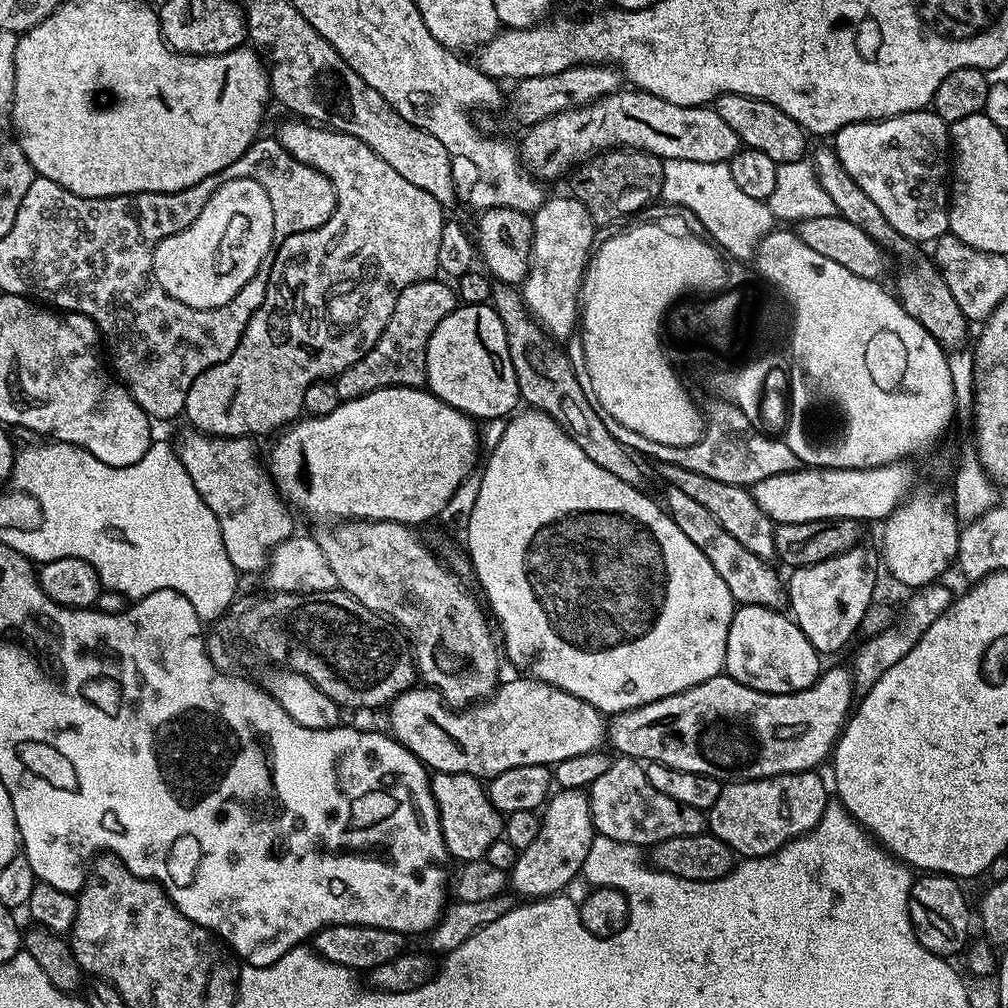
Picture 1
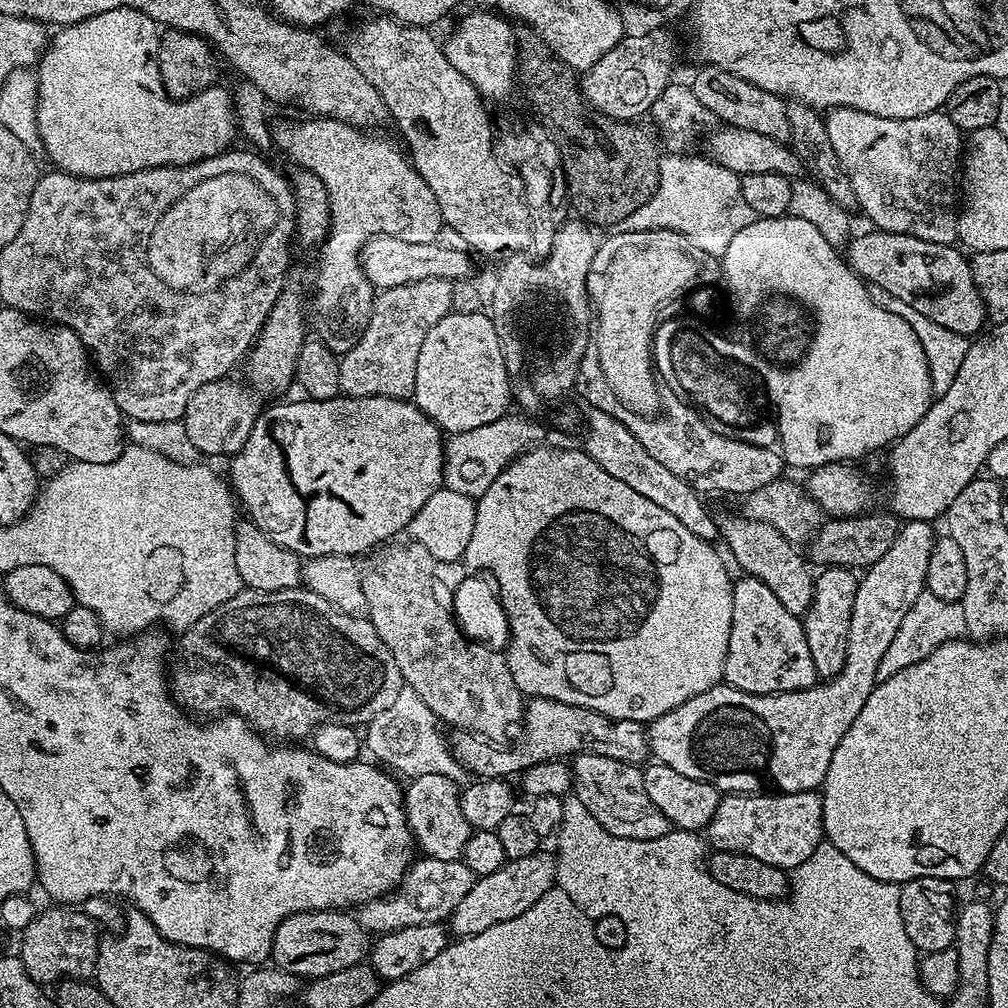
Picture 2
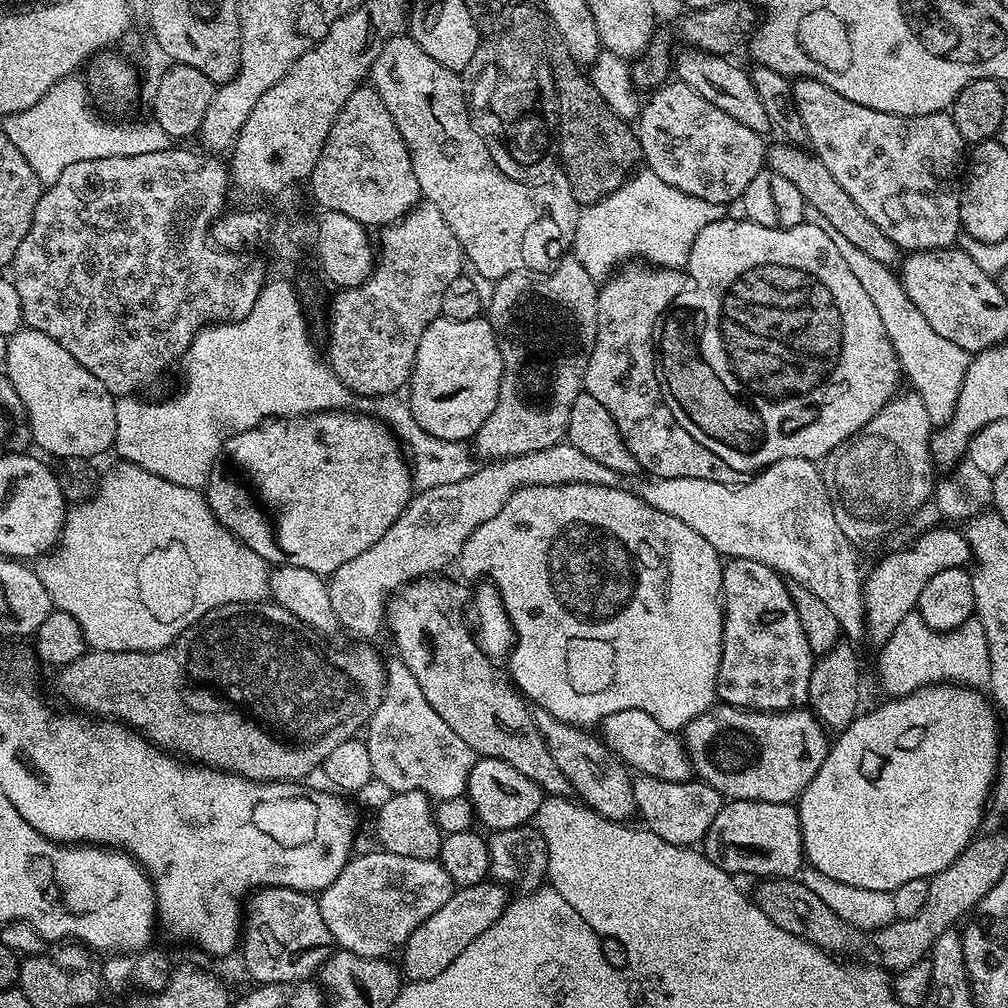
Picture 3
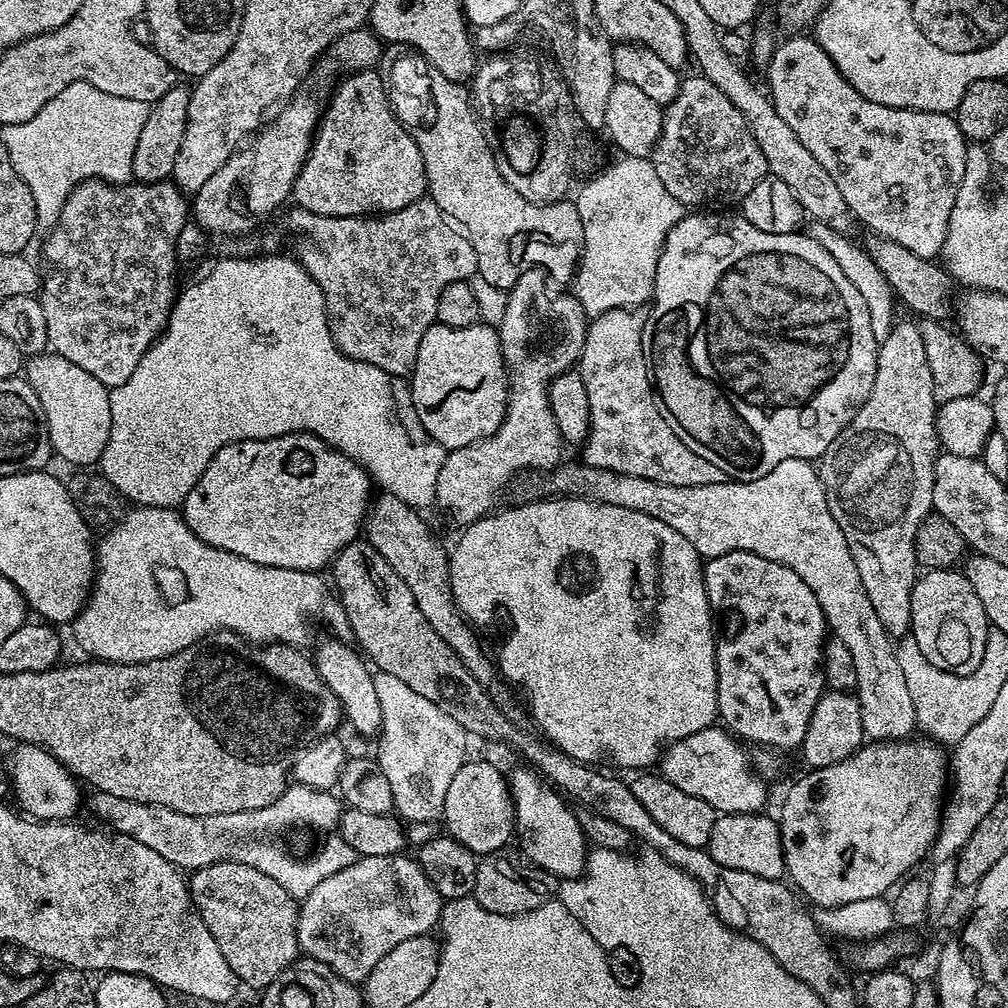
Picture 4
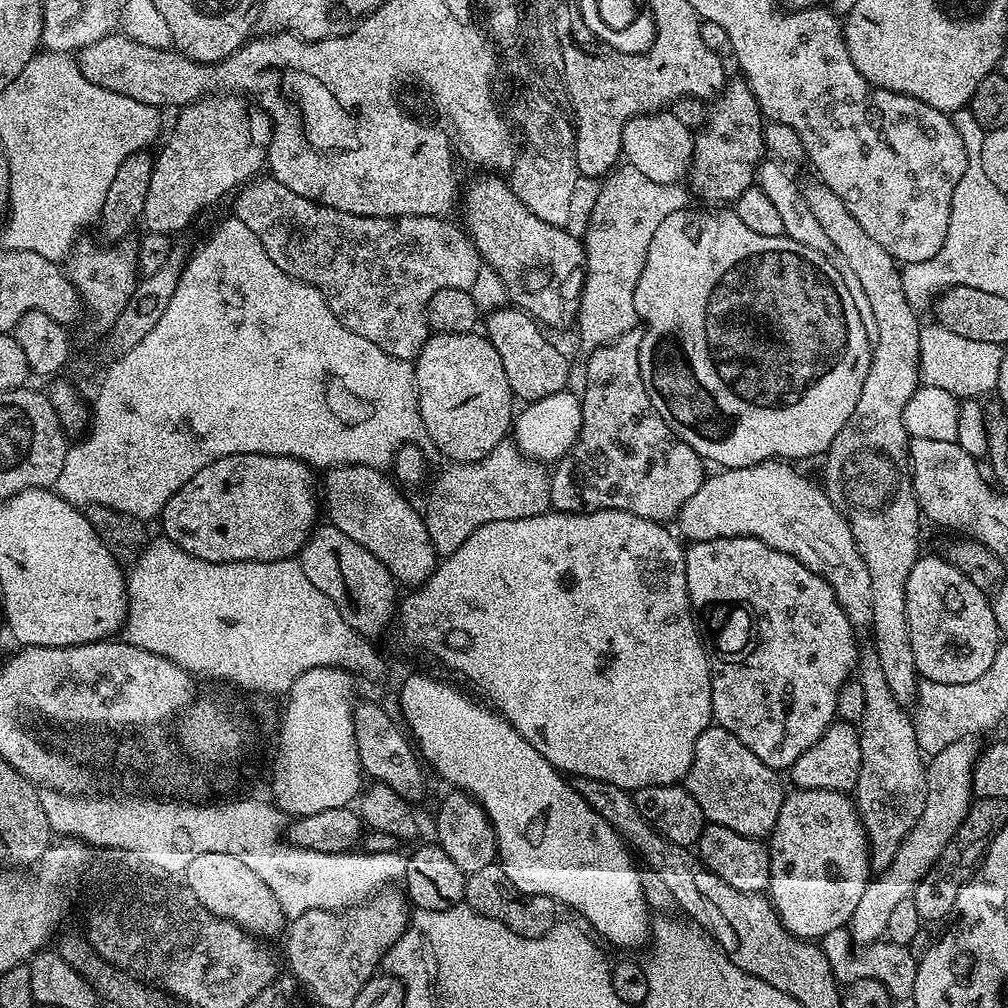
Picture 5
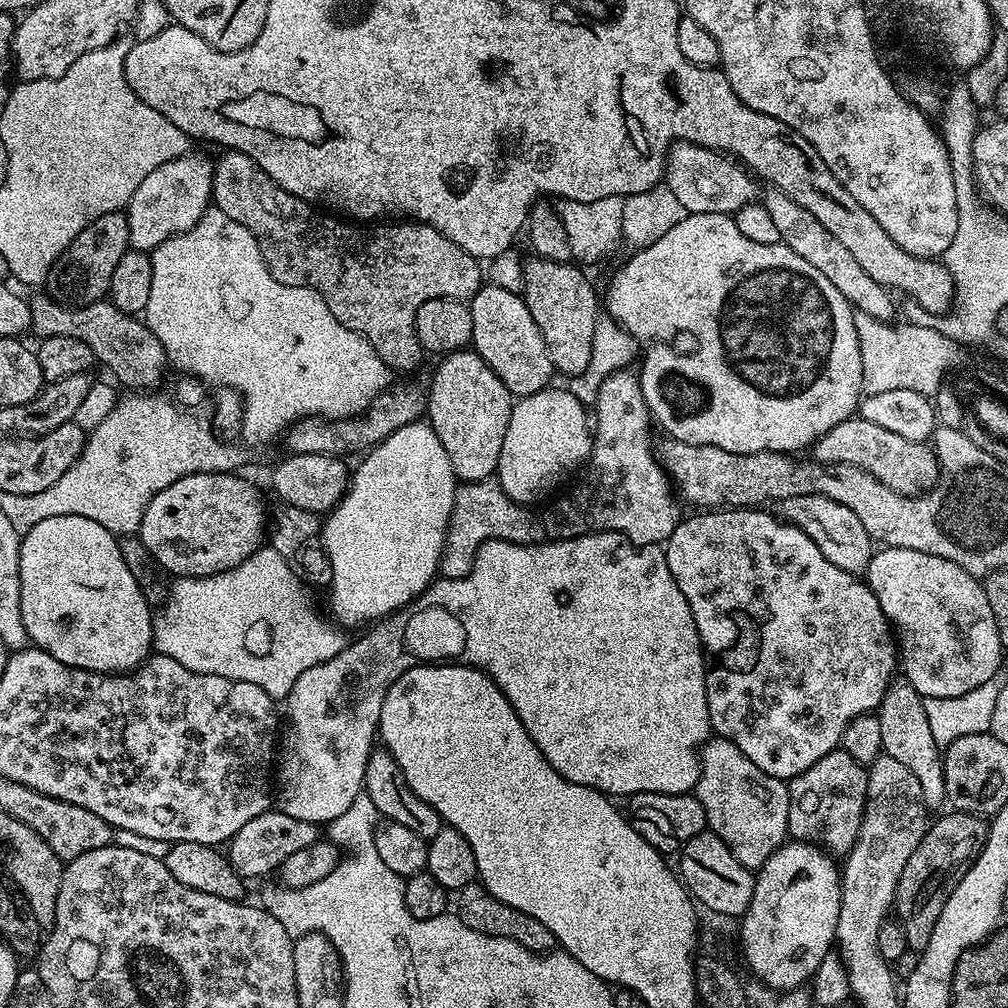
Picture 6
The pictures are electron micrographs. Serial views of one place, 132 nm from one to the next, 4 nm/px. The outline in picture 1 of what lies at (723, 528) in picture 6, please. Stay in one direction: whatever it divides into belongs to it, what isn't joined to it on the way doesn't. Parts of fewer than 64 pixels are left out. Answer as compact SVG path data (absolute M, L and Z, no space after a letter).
M741 604L732 613L730 630L726 634L724 672L742 682L742 686L770 694L801 692L820 679L820 660L821 653L808 641L806 634L802 634L791 615L753 604Z

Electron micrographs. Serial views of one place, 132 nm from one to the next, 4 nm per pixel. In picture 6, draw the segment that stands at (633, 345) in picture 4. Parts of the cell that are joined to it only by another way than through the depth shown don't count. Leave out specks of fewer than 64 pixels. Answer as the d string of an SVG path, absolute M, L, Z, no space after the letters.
M630 368L615 372L599 388L594 405L592 455L586 461L588 473L581 478L580 485L569 496L557 495L557 500L549 506L548 513L542 516L545 537L569 540L585 536L588 532L621 532L637 546L660 546L670 538L670 534L674 534L682 519L682 504L664 465L654 451L654 442L652 444L648 432L649 426L652 426L651 412L642 394L639 375Z

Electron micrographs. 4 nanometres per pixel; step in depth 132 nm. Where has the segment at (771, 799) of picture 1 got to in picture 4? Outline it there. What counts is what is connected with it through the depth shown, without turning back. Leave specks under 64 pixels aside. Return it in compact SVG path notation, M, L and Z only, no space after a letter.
M760 812L750 814L717 815L714 830L710 830L706 850L722 866L730 870L746 870L746 874L758 874L758 878L780 880L785 875L784 850L780 826L775 819Z

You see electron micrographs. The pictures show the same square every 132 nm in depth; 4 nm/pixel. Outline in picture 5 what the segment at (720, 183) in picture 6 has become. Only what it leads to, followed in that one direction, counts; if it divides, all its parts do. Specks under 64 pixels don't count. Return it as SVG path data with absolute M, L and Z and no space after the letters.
M671 110L632 116L622 130L622 156L634 170L653 182L680 184L693 167L694 132L678 122Z

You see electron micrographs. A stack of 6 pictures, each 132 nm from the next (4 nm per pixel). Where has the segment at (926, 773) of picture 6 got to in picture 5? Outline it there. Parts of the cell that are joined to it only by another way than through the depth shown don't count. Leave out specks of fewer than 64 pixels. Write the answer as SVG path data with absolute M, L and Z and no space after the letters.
M813 182L809 187L803 189L807 205L810 206L811 213L818 218L820 225L823 227L827 237L830 238L832 247L836 256L846 258L847 264L854 269L854 275L862 282L862 286L866 289L866 298L870 301L871 308L874 309L874 319L878 321L878 334L874 338L872 344L872 361L870 362L870 370L866 374L866 382L862 386L862 394L858 398L858 406L854 410L854 414L850 414L850 418L846 422L846 426L842 426L842 430L838 430L838 434L834 438L834 442L828 447L824 460L824 480L822 479L822 487L824 493L830 498L830 502L834 502L834 506L846 518L846 522L850 526L850 530L854 534L854 542L858 546L858 550L862 554L862 562L866 562L866 570L870 570L870 586L872 587L872 605L874 606L874 614L872 615L872 623L870 625L870 633L876 639L876 648L874 648L874 655L878 658L878 664L882 670L882 674L886 677L886 686L890 686L890 694L894 694L894 698L902 706L912 706L916 702L916 685L918 683L918 673L916 671L916 663L914 662L914 646L910 646L910 626L906 622L906 578L910 578L910 570L914 570L914 562L919 560L922 555L920 549L920 520L922 521L922 513L918 506L918 498L914 494L914 486L912 485L912 473L908 462L908 441L910 439L906 426L904 425L904 411L906 410L906 402L910 402L910 398L915 394L916 389L921 387L922 381L920 377L920 362L919 362L919 336L922 327L922 320L919 320L917 309L910 306L910 302L906 298L906 290L902 288L902 278L900 273L902 271L901 265L891 256L886 254L886 250L882 250L882 246L878 246L878 242L874 242L874 238L870 238L870 234L866 234L866 230L862 230L862 226L854 219L854 214L850 214L850 210L846 210L846 202L842 202L842 198L838 198L838 194L834 194L825 188L819 182Z

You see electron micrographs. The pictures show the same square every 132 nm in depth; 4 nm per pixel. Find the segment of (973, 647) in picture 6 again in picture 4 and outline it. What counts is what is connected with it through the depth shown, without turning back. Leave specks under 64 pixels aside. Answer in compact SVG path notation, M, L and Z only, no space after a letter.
M951 568L925 571L910 594L910 618L910 639L934 666L955 676L965 676L982 662L990 627L988 615L963 571Z

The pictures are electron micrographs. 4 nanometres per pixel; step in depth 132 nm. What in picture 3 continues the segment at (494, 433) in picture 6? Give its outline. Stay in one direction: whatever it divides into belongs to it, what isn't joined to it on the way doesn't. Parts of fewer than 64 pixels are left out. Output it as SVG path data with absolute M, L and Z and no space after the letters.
M441 318L430 322L430 326L426 326L426 334L422 334L422 342L418 342L418 354L406 399L412 406L412 413L418 426L422 426L426 434L434 434L434 438L443 440L468 442L475 437L482 422L490 418L498 402L503 373L502 354L498 350L496 335L488 319L477 318L458 322Z

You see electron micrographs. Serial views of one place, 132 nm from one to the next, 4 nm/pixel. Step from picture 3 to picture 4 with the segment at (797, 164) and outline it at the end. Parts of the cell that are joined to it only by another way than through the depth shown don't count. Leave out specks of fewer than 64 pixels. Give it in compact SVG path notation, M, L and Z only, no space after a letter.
M868 234L865 237L865 240L862 240L863 247L871 260L878 266L878 270L882 270L882 278L886 278L886 282L892 287L895 299L899 303L901 300L910 311L917 312L924 320L944 322L947 321L947 316L949 319L953 315L954 292L952 296L952 287L954 287L954 281L935 259L922 258L918 254L914 254L914 250L906 250L906 246L898 246L898 242L890 242L884 236Z

